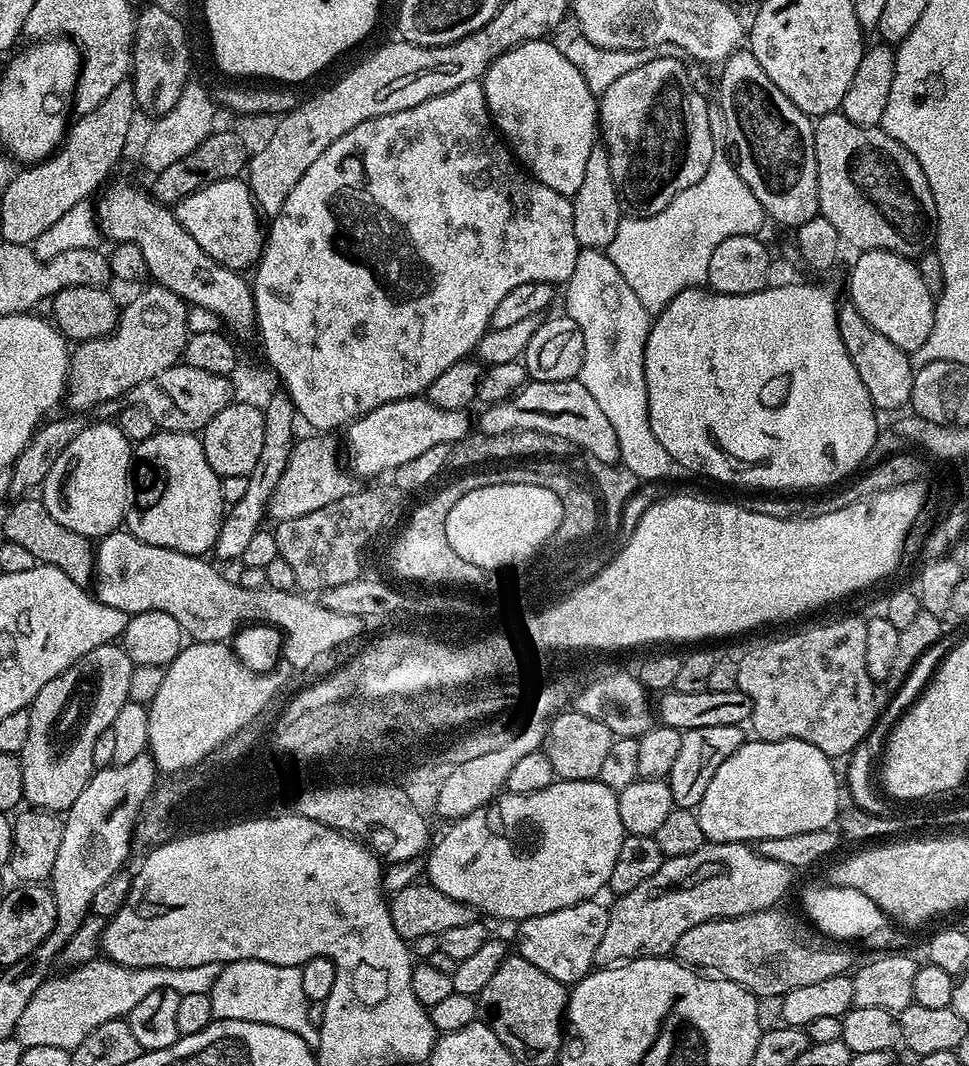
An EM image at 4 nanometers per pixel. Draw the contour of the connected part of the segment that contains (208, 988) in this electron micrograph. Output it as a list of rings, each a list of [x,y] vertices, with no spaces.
[[[107,958],[90,960],[65,971],[65,976],[53,975],[45,980],[34,998],[30,998],[22,1018],[18,1018],[14,1039],[23,1049],[34,1046],[74,1049],[94,1026],[127,1017],[154,990],[174,990],[181,997],[211,993],[221,967],[218,962],[205,962],[203,966],[185,968],[127,968]]]

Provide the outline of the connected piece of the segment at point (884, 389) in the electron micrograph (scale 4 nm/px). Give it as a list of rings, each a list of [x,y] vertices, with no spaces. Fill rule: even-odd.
[[[850,302],[839,305],[836,313],[838,318],[838,334],[846,346],[846,354],[850,354],[850,362],[854,362],[854,370],[858,370],[858,378],[862,378],[862,386],[866,386],[866,394],[870,394],[870,402],[881,413],[899,413],[907,409],[912,402],[914,390],[914,374],[911,355],[902,351],[890,338],[878,334],[862,314]],[[899,408],[904,408],[900,409]]]

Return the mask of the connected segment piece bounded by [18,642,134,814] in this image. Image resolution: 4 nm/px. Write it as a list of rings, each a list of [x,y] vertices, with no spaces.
[[[119,643],[103,644],[98,650],[90,650],[74,666],[70,666],[58,678],[50,678],[42,690],[38,690],[28,708],[30,714],[30,735],[26,737],[26,746],[18,753],[22,766],[22,790],[25,801],[33,808],[43,808],[46,812],[64,814],[82,793],[87,782],[91,779],[94,769],[92,766],[92,751],[94,742],[102,730],[112,727],[118,710],[129,701],[130,674],[133,670],[132,659]]]

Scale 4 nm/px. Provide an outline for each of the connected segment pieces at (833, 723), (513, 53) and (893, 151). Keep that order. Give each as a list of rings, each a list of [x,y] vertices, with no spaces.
[[[848,616],[845,620],[834,621],[833,624],[820,624],[817,628],[808,628],[805,632],[796,632],[793,636],[784,636],[781,640],[770,641],[769,644],[760,644],[757,648],[750,649],[745,656],[741,655],[739,661],[738,674],[740,677],[738,678],[737,689],[745,692],[750,698],[752,703],[750,727],[756,731],[753,733],[761,740],[801,740],[802,742],[810,742],[810,746],[818,746],[818,750],[822,750],[827,756],[833,758],[843,756],[844,758],[867,738],[871,728],[876,724],[878,717],[878,706],[876,708],[877,685],[868,673],[866,666],[866,623],[863,619],[859,620],[856,616]]]
[[[547,39],[527,40],[525,44],[519,44],[517,48],[510,49],[509,52],[502,54],[484,71],[482,83],[492,122],[496,125],[497,132],[506,141],[512,155],[516,157],[517,161],[527,169],[535,180],[550,186],[550,190],[558,190],[558,194],[571,198],[578,190],[578,186],[582,186],[582,177],[586,170],[586,161],[590,158],[590,150],[597,147],[598,144],[598,96],[586,86],[585,79],[582,78],[582,74],[578,72],[577,67],[567,58],[566,52],[559,47],[556,49],[554,45],[548,43]]]
[[[839,110],[815,117],[812,133],[819,215],[825,216],[833,224],[834,230],[838,230],[841,241],[847,247],[849,244],[860,252],[877,248],[909,258],[919,258],[924,253],[933,251],[936,242],[934,194],[930,194],[930,182],[926,182],[926,174],[922,174],[922,166],[918,166],[914,154],[894,142],[894,138],[886,135],[883,128],[858,126],[847,120]]]

